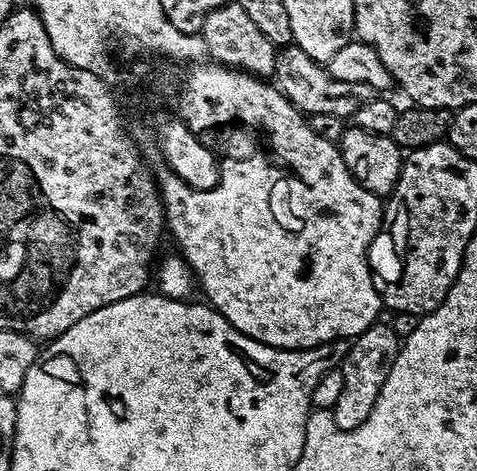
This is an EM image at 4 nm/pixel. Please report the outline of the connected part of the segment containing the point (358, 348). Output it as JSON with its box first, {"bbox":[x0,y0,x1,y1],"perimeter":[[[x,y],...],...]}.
{"bbox":[333,323,401,429],"perimeter":[[[387,323],[369,326],[361,336],[348,344],[341,362],[345,384],[333,410],[337,427],[356,429],[365,423],[365,419],[369,419],[369,411],[373,411],[373,403],[377,403],[377,395],[381,395],[381,387],[393,367],[393,359],[397,359],[400,344],[401,338]]]}

